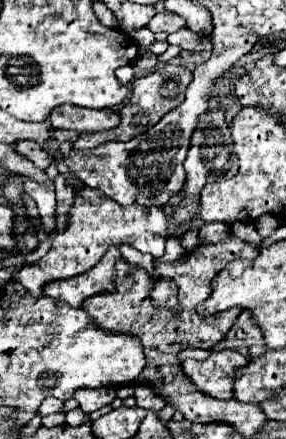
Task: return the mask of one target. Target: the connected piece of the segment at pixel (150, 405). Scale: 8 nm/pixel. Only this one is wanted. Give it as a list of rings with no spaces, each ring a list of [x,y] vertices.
[[[138,383],[138,385],[136,385],[134,397],[136,397],[136,403],[138,403],[140,407],[144,407],[144,409],[158,409],[158,411],[160,411],[160,409],[166,405],[164,397],[156,395],[154,389],[152,389],[150,385],[146,385],[146,383],[142,383],[142,385]]]

